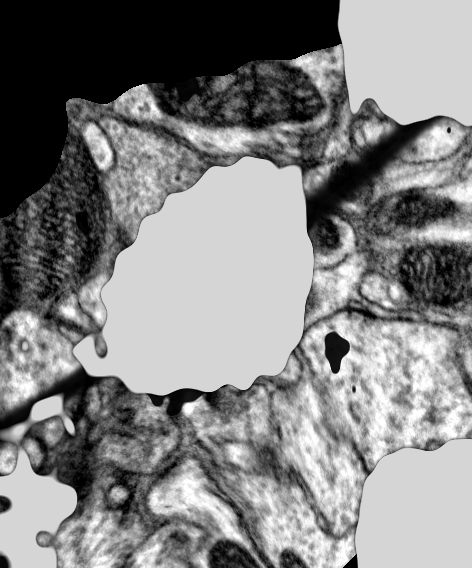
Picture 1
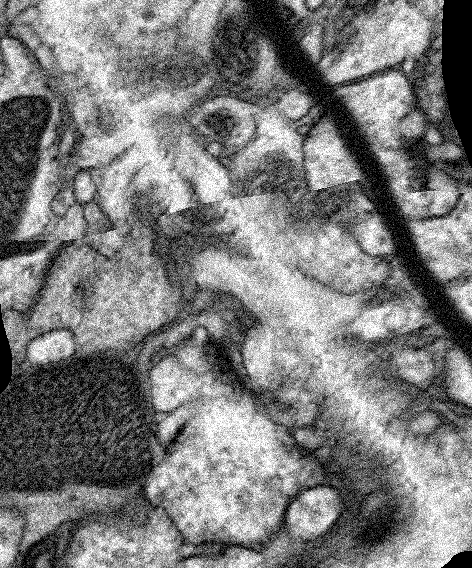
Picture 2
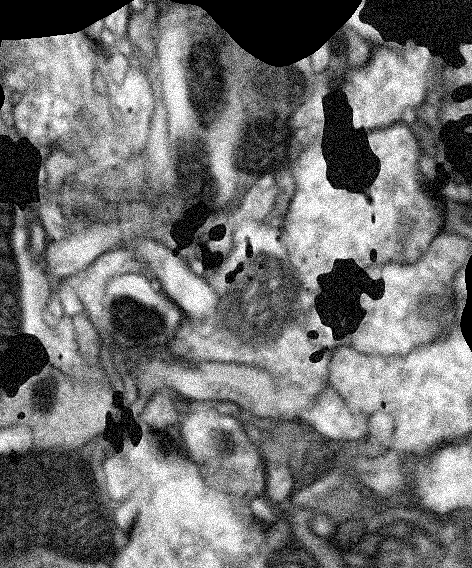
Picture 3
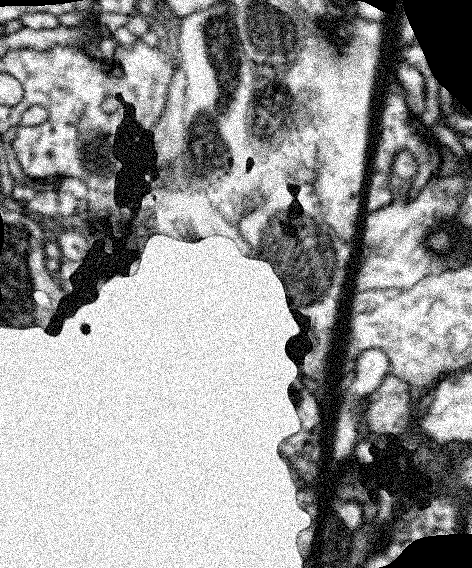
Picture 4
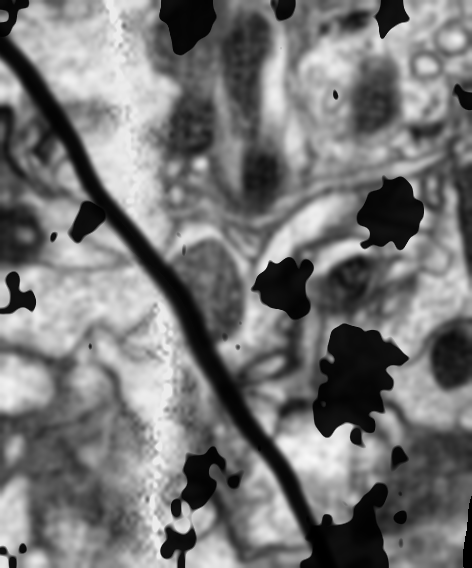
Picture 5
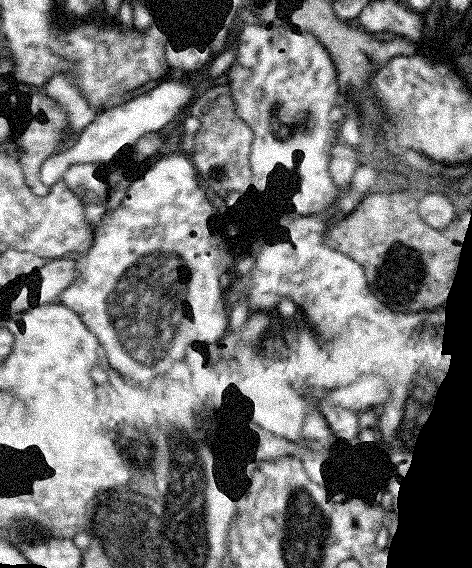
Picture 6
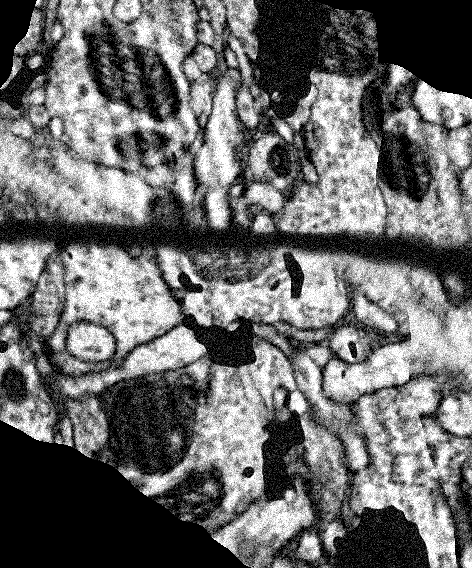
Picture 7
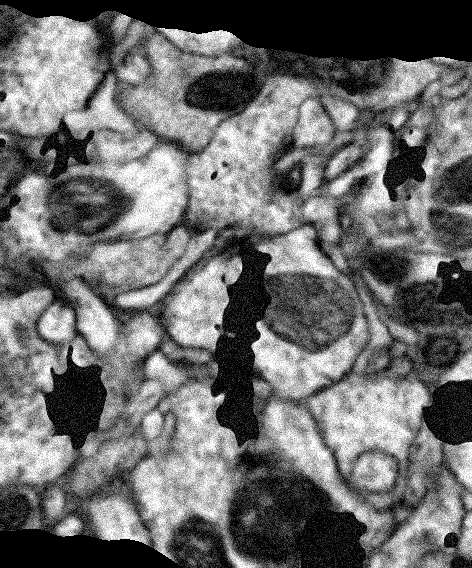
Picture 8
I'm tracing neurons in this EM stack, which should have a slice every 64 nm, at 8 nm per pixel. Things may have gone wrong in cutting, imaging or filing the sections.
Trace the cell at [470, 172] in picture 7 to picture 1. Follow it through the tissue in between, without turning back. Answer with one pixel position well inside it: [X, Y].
[99, 146]

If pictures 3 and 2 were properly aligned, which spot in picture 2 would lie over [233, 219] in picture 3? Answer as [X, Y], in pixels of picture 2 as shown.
[261, 114]

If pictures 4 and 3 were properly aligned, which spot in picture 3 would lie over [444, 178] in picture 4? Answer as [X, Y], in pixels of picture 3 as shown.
[447, 238]

